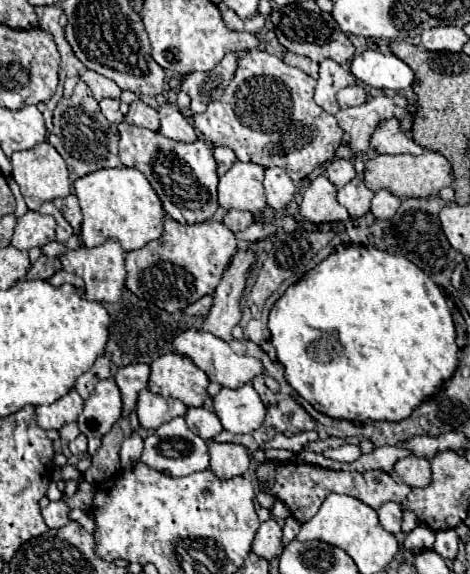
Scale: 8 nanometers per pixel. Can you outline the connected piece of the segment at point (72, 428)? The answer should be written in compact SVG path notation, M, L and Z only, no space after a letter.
M69 422L67 426L63 426L59 430L59 436L61 436L61 442L67 444L67 442L71 442L71 440L75 440L79 436L79 426L75 422Z

